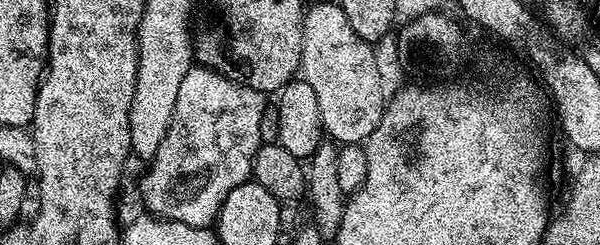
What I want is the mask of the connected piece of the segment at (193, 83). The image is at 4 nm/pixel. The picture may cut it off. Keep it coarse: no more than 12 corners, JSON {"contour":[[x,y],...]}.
{"contour":[[201,65],[142,179],[145,210],[209,228],[262,146],[261,91]]}

